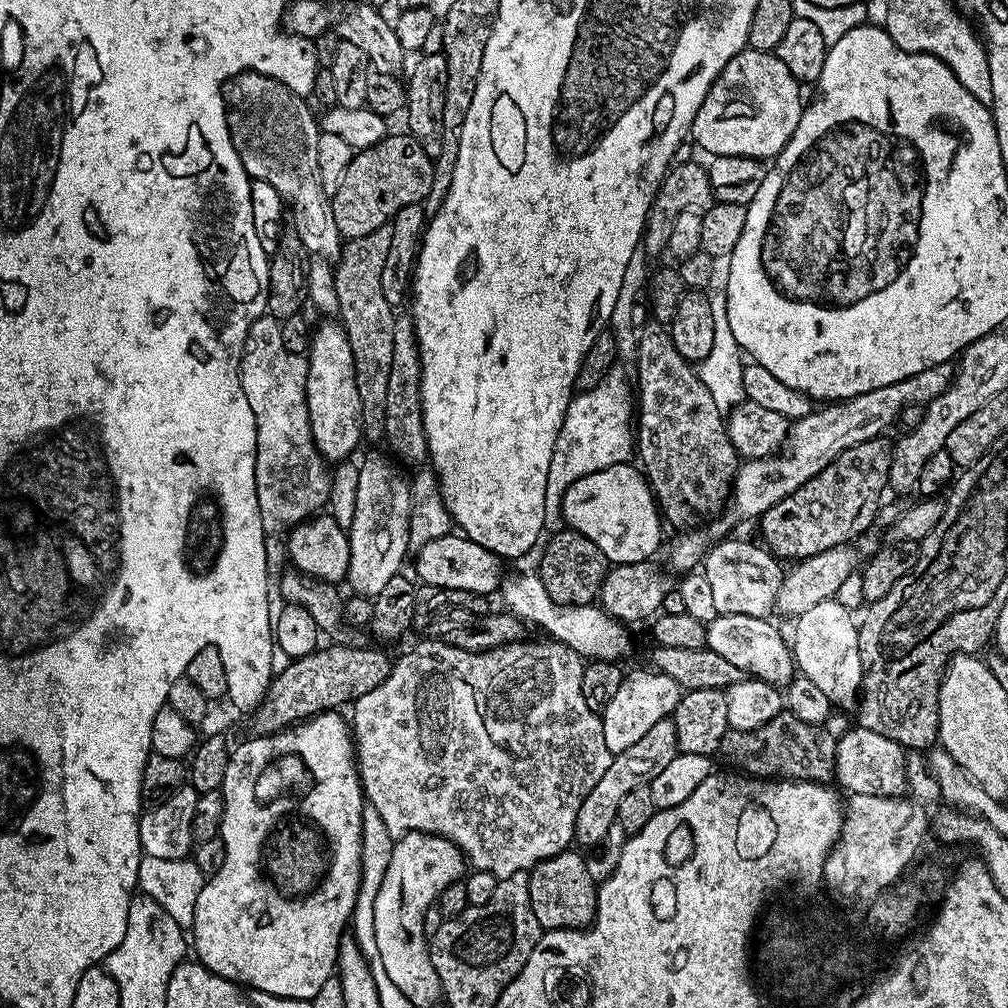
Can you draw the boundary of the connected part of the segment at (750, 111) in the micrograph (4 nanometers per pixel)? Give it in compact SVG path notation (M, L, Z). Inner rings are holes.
M744 47L718 74L710 86L690 129L697 149L705 148L709 157L749 156L771 161L790 142L805 105L800 104L802 85L771 52Z

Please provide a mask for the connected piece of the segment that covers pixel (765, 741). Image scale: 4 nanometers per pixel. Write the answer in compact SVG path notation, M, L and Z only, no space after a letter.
M787 710L779 712L766 726L758 726L758 730L745 732L729 731L720 743L719 755L725 756L736 768L745 768L752 778L783 778L785 780L809 780L811 784L823 784L831 781L836 774L836 741L835 735L827 732L827 727L804 722L794 713Z

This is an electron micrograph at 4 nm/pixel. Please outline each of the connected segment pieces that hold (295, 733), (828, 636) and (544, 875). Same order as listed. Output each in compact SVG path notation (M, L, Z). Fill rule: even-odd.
M339 711L321 712L320 715L311 717L303 722L297 723L295 726L289 726L283 732L274 732L270 736L253 735L252 740L248 740L240 749L233 751L228 758L226 766L226 778L224 779L224 813L222 814L222 822L220 823L220 841L224 844L225 858L222 862L222 870L218 870L218 874L207 877L202 886L202 894L198 894L198 902L194 906L194 922L190 929L190 944L196 947L195 959L203 964L205 968L212 971L215 976L221 976L234 984L239 984L246 988L256 988L260 992L265 992L271 996L281 996L282 998L290 998L291 1000L307 1000L312 1001L318 994L318 990L322 990L322 985L327 980L333 979L336 971L336 954L340 949L340 939L346 934L352 919L352 913L356 910L356 899L360 893L360 855L362 854L362 818L364 817L364 809L366 801L364 799L364 789L360 787L360 773L356 762L356 753L354 751L354 737L347 719L340 717Z
M835 598L823 600L795 617L796 633L792 638L790 636L790 647L799 675L814 682L837 709L855 709L864 683L862 658L858 650L860 629L852 618L853 613Z
M572 851L554 854L528 872L530 906L534 906L534 918L538 918L541 929L587 928L596 916L598 882L590 878L587 859Z

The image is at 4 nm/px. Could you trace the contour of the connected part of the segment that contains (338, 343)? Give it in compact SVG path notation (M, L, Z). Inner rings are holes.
M332 318L323 322L325 324L320 324L317 328L315 325L308 341L306 406L316 449L325 461L341 462L347 461L352 456L351 452L362 444L358 382L354 370L354 354L350 354L350 342L346 338L343 323Z

